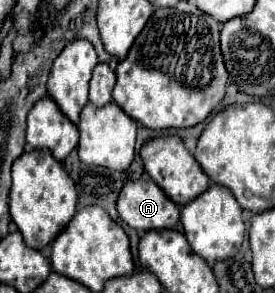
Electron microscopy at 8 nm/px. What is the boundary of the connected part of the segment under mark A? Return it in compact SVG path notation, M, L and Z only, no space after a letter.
M151 179L127 181L117 199L117 211L138 232L171 229L179 223L179 207Z

